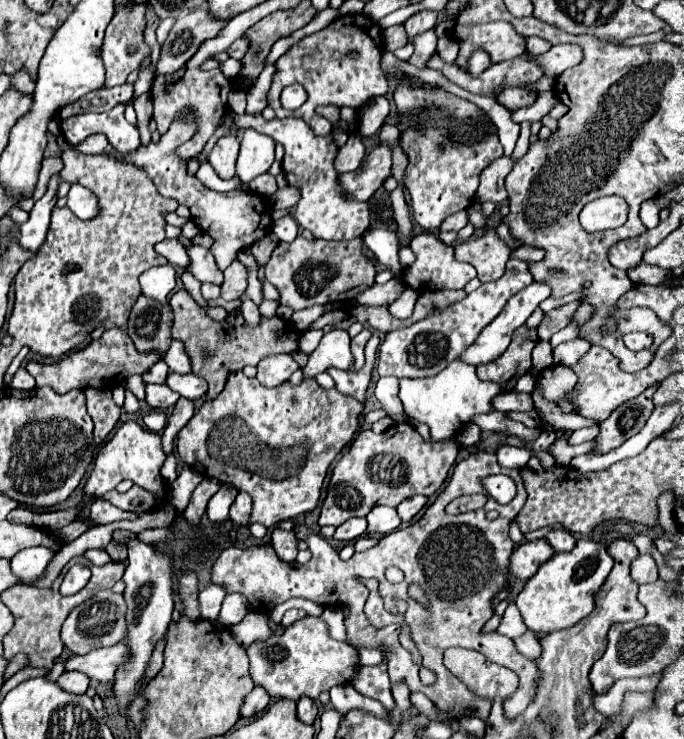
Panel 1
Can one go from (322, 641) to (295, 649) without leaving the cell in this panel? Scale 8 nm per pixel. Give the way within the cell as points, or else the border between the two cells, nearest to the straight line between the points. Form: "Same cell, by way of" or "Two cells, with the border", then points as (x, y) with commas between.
Same cell, by way of (309, 639)

